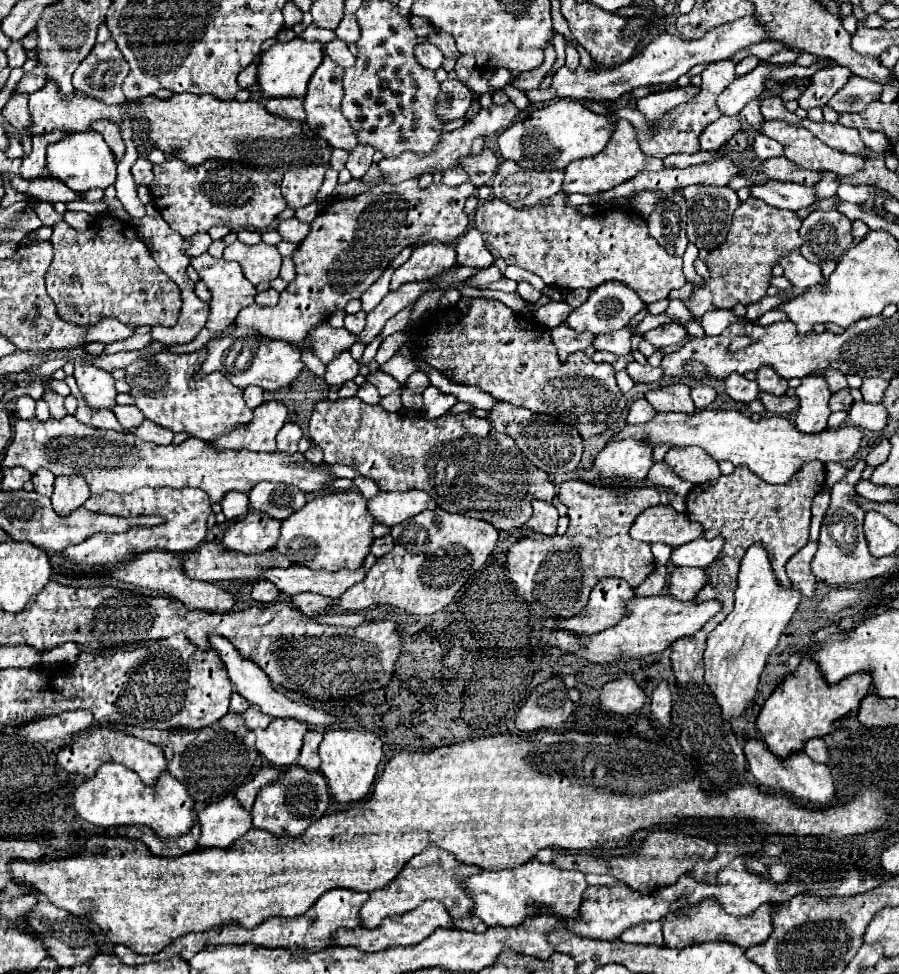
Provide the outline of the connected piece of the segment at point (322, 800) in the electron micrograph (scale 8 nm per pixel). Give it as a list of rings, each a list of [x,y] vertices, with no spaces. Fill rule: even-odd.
[[[292,767],[292,793],[290,787],[280,785],[278,781],[264,787],[252,807],[252,823],[256,829],[264,829],[276,837],[300,837],[314,821],[318,821],[328,811],[328,805],[330,793],[326,779],[316,771]]]

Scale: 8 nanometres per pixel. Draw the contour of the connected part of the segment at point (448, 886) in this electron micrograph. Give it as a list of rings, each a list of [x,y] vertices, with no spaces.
[[[430,865],[424,869],[412,869],[406,867],[400,871],[400,875],[388,885],[382,887],[378,891],[372,891],[368,901],[362,905],[360,909],[360,917],[362,917],[362,925],[368,929],[378,927],[386,917],[390,915],[404,915],[406,911],[418,907],[420,903],[428,901],[428,899],[436,899],[440,903],[444,903],[444,907],[448,909],[448,913],[452,917],[468,917],[472,913],[472,899],[466,895],[462,883],[466,879],[466,875],[474,875],[480,873],[480,867],[476,865],[460,865],[454,873],[438,867],[438,865]]]

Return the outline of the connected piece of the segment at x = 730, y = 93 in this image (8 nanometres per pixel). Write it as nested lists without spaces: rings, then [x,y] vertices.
[[[762,61],[752,73],[734,79],[732,85],[724,93],[720,93],[720,99],[716,99],[716,105],[720,107],[722,115],[736,115],[752,97],[758,97],[764,91],[766,77],[772,77],[774,81],[784,81],[788,77],[812,77],[824,67],[824,64],[823,61],[819,61],[814,64],[814,70],[812,70],[810,67],[770,65]]]

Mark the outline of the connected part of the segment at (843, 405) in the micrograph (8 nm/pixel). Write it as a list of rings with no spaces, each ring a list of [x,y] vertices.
[[[842,389],[842,391],[832,395],[830,409],[832,411],[848,411],[848,407],[852,407],[852,403],[854,403],[854,399],[850,395],[850,389]]]

